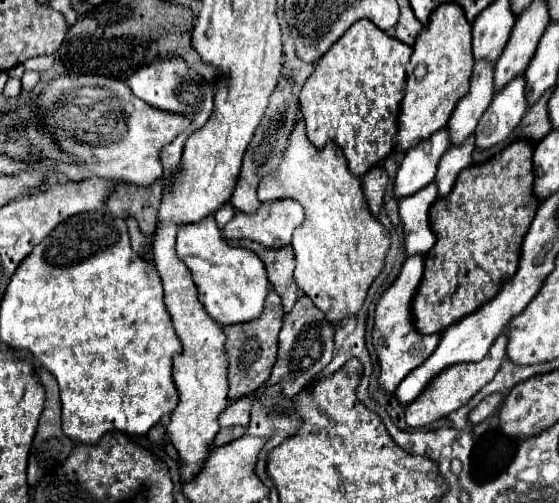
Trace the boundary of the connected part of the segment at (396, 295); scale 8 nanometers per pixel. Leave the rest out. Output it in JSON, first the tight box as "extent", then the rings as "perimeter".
{"extent":[372,253,442,393],"perimeter":[[[422,253],[410,255],[402,267],[398,279],[394,281],[394,285],[388,291],[384,291],[384,295],[380,297],[380,301],[376,305],[372,341],[376,347],[378,359],[380,359],[380,389],[386,393],[394,393],[396,387],[400,385],[400,381],[434,353],[434,349],[438,347],[440,337],[442,337],[442,333],[422,335],[414,327],[412,301],[414,301],[414,293],[422,281],[422,273],[424,273],[424,255]]]}

